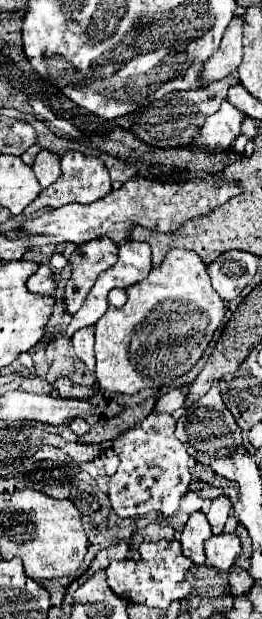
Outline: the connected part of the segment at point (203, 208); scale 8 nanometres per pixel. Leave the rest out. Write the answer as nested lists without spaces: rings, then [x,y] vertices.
[[[215,174],[205,180],[191,180],[185,184],[163,184],[143,176],[133,176],[119,190],[113,190],[99,202],[65,204],[55,210],[45,210],[41,216],[21,224],[19,232],[31,236],[61,236],[63,240],[73,242],[77,246],[103,236],[119,244],[123,238],[127,238],[131,224],[141,224],[149,230],[157,230],[163,234],[175,232],[183,222],[201,218],[211,210],[219,208],[221,204],[225,204],[229,198],[241,194],[241,188],[237,184],[223,184],[215,188],[219,176],[221,174]]]

